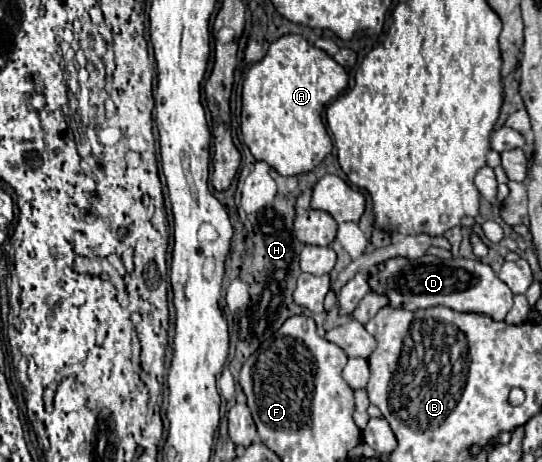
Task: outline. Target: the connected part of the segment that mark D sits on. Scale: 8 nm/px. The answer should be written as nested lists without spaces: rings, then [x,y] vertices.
[[[424,254],[416,260],[406,256],[388,258],[382,264],[382,270],[370,272],[368,284],[372,292],[388,298],[388,306],[404,310],[448,306],[458,312],[482,312],[494,320],[504,320],[513,306],[513,293],[498,276],[494,276],[494,270],[484,262],[470,258],[442,260],[430,254]]]

